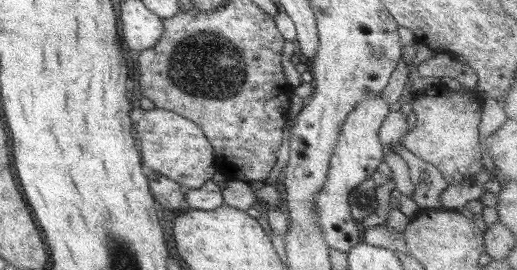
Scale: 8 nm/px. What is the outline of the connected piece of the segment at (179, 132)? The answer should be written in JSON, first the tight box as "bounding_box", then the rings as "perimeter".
{"bounding_box":[133,108,218,189],"perimeter":[[[154,108],[144,111],[144,115],[134,124],[133,135],[140,141],[141,157],[145,165],[152,171],[168,177],[186,189],[200,189],[204,183],[210,181],[218,170],[216,167],[216,154],[208,138],[204,135],[202,128],[188,118],[173,113],[166,109]]]}

